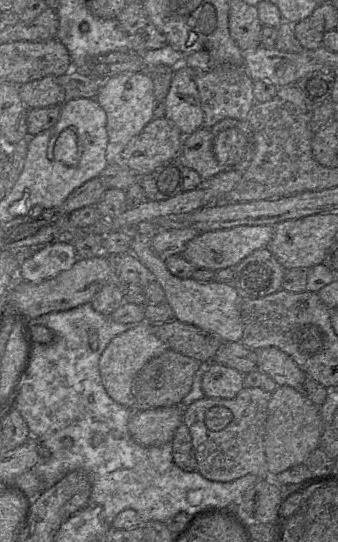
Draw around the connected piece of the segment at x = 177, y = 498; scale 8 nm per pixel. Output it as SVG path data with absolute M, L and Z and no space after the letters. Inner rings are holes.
M91 303L68 311L42 315L33 319L33 324L41 324L51 329L55 339L51 344L36 343L34 346L30 368L22 383L16 409L26 421L31 435L52 453L49 461L37 464L32 469L43 482L44 489L52 487L72 471L81 471L89 477L92 485L88 506L101 506L103 519L108 525L127 509L136 511L143 524L149 521L166 523L181 512L193 516L204 511L234 506L247 490L261 480L256 475L248 474L232 482L210 481L197 470L185 472L175 464L172 442L145 447L133 440L128 430L128 422L135 410L125 408L108 395L102 383L99 362L109 343L134 325L114 322L110 316L95 311ZM93 332L98 335L95 350L90 346L90 336Z

